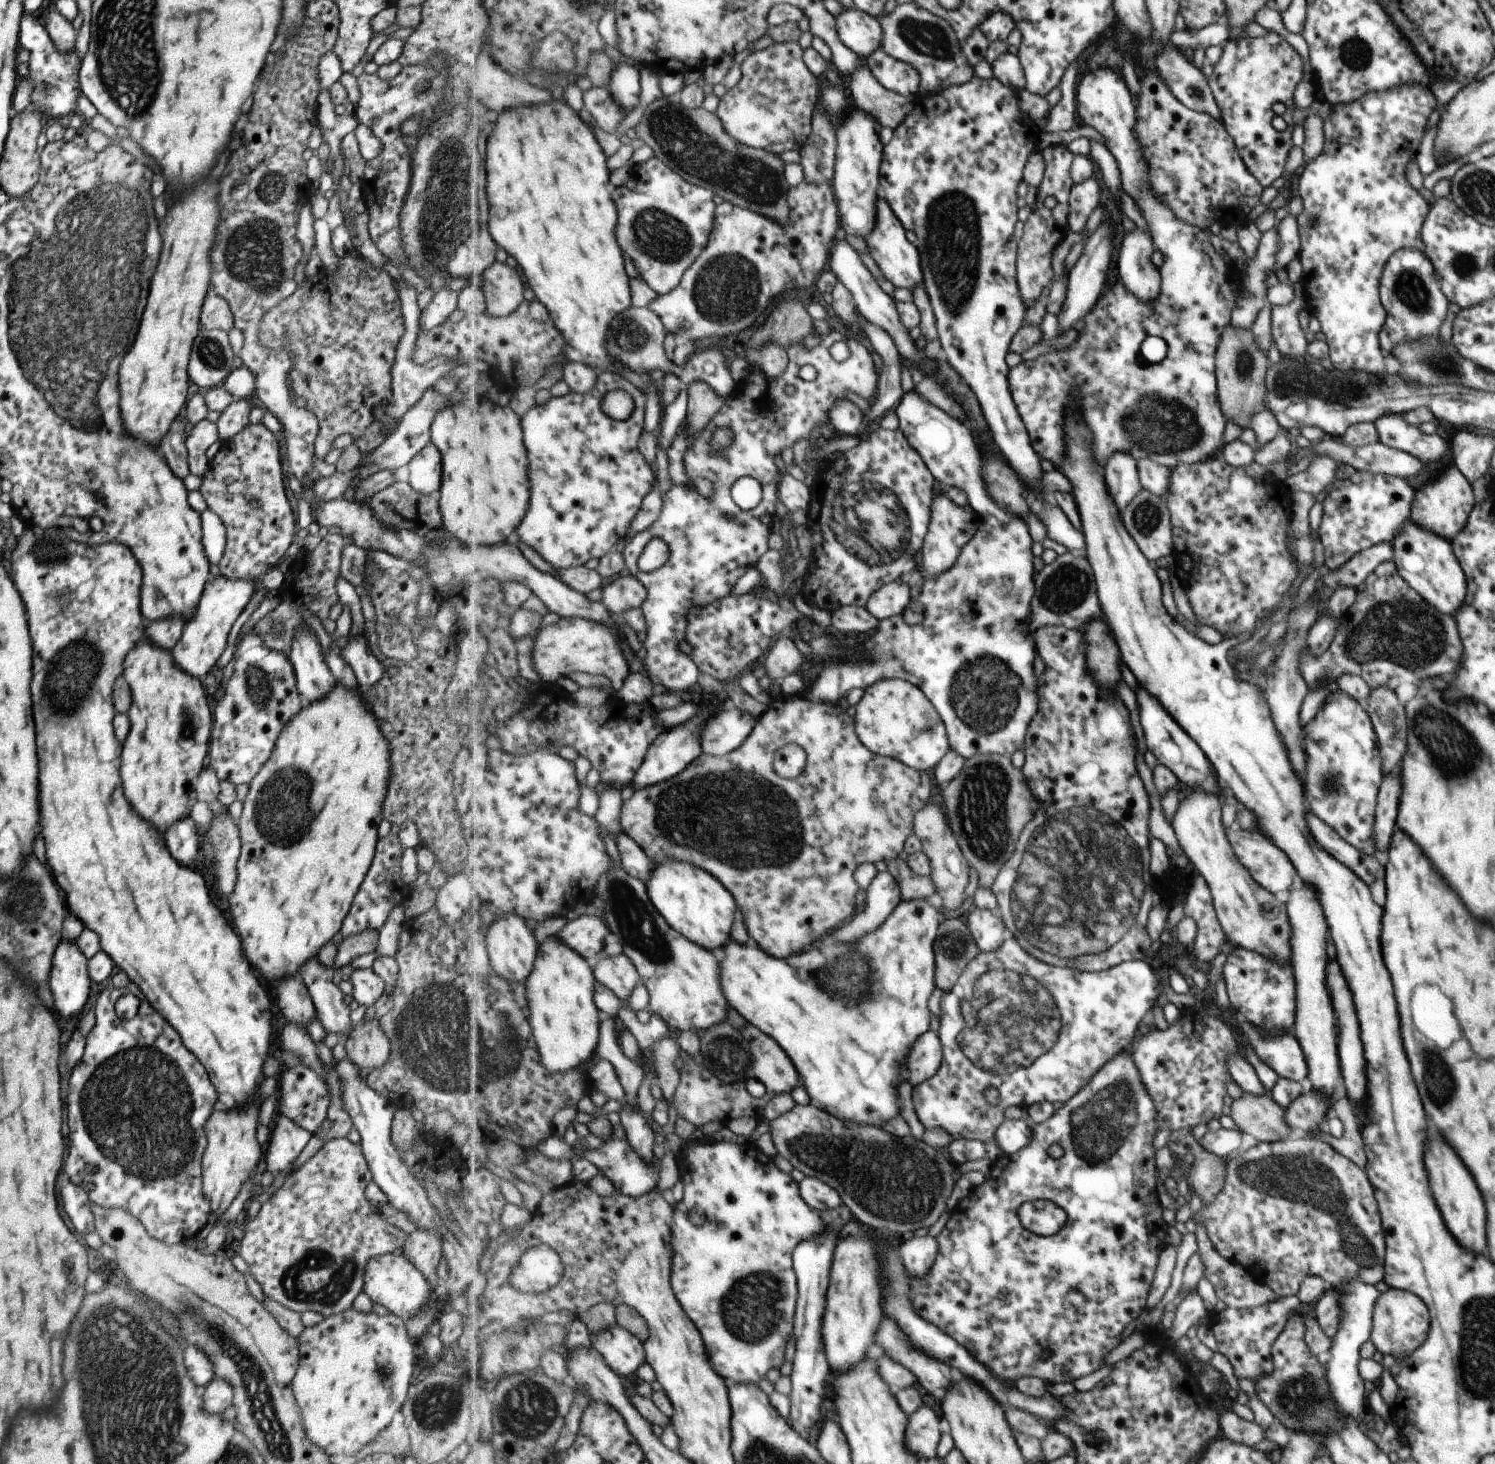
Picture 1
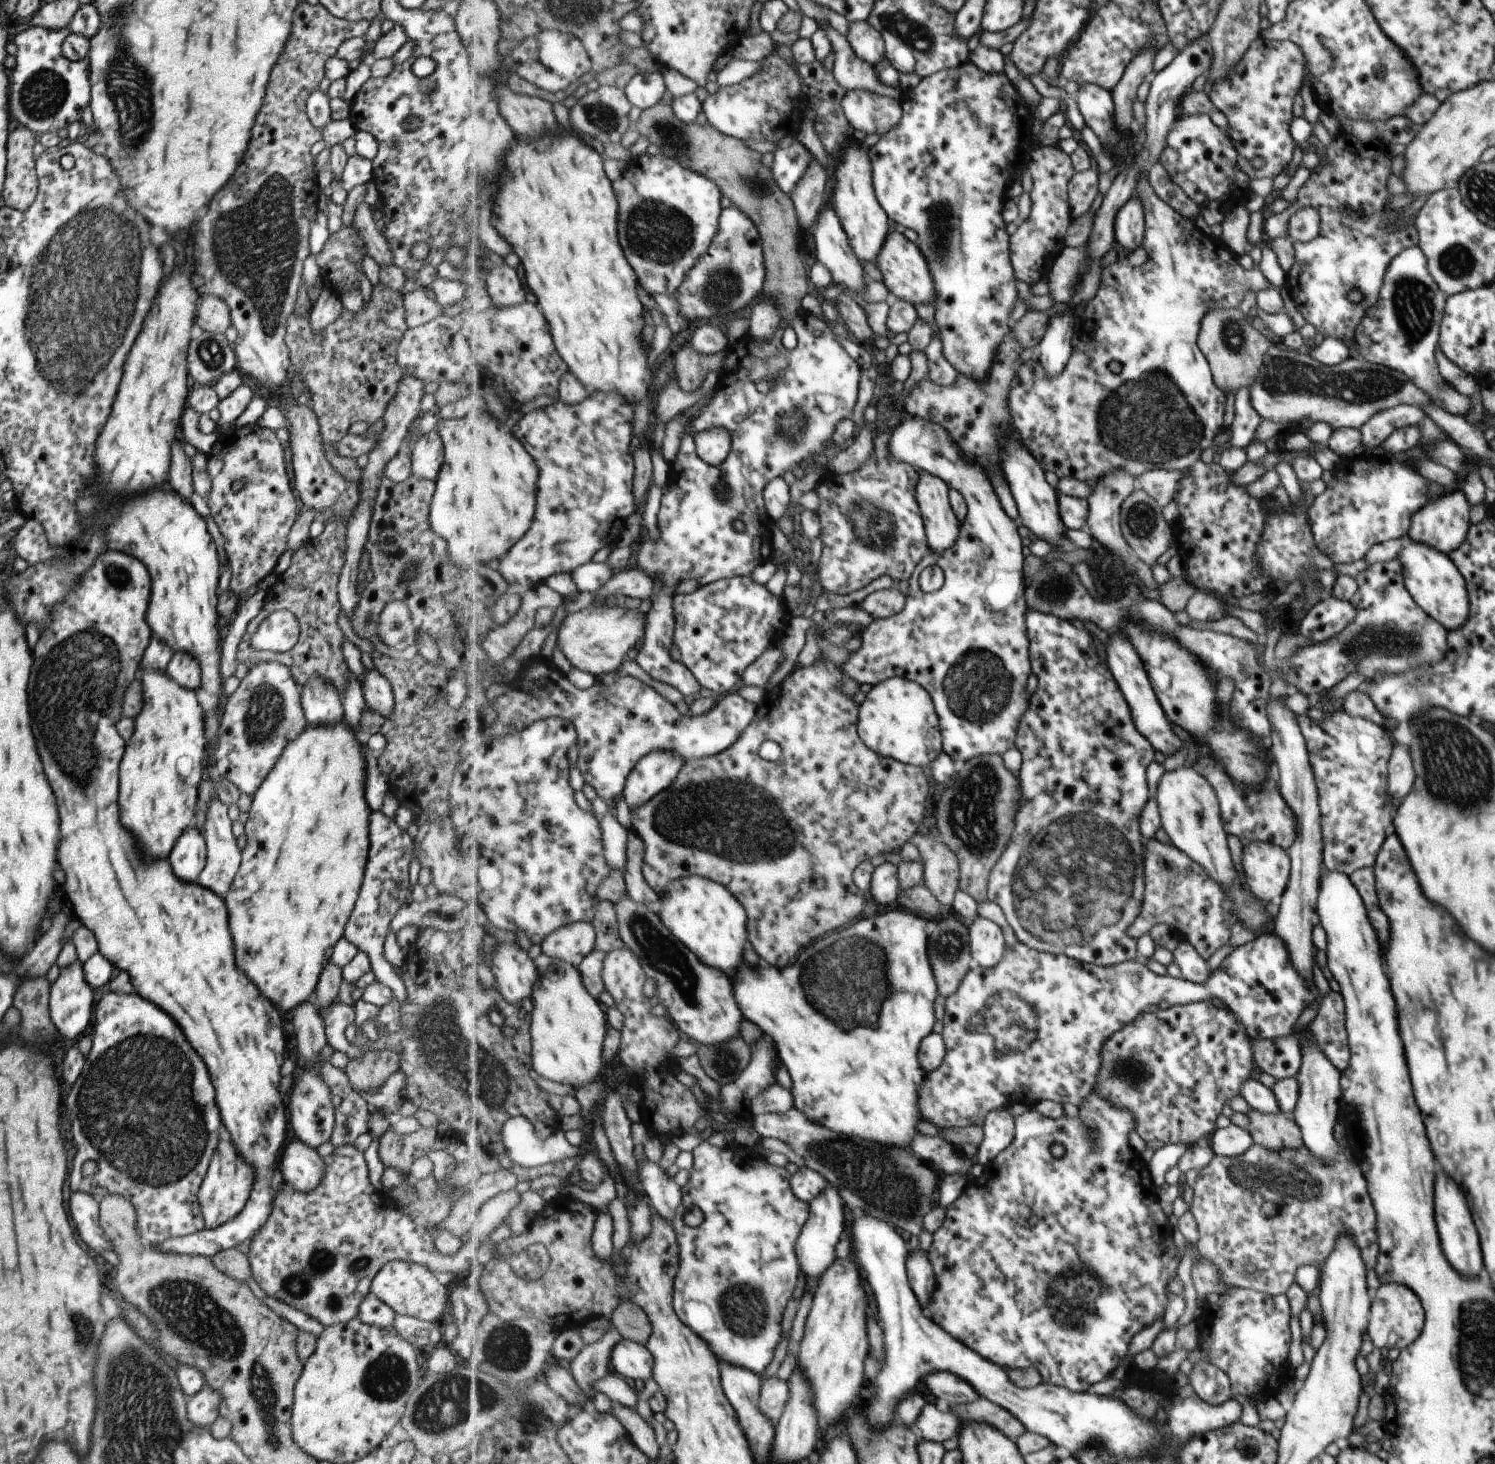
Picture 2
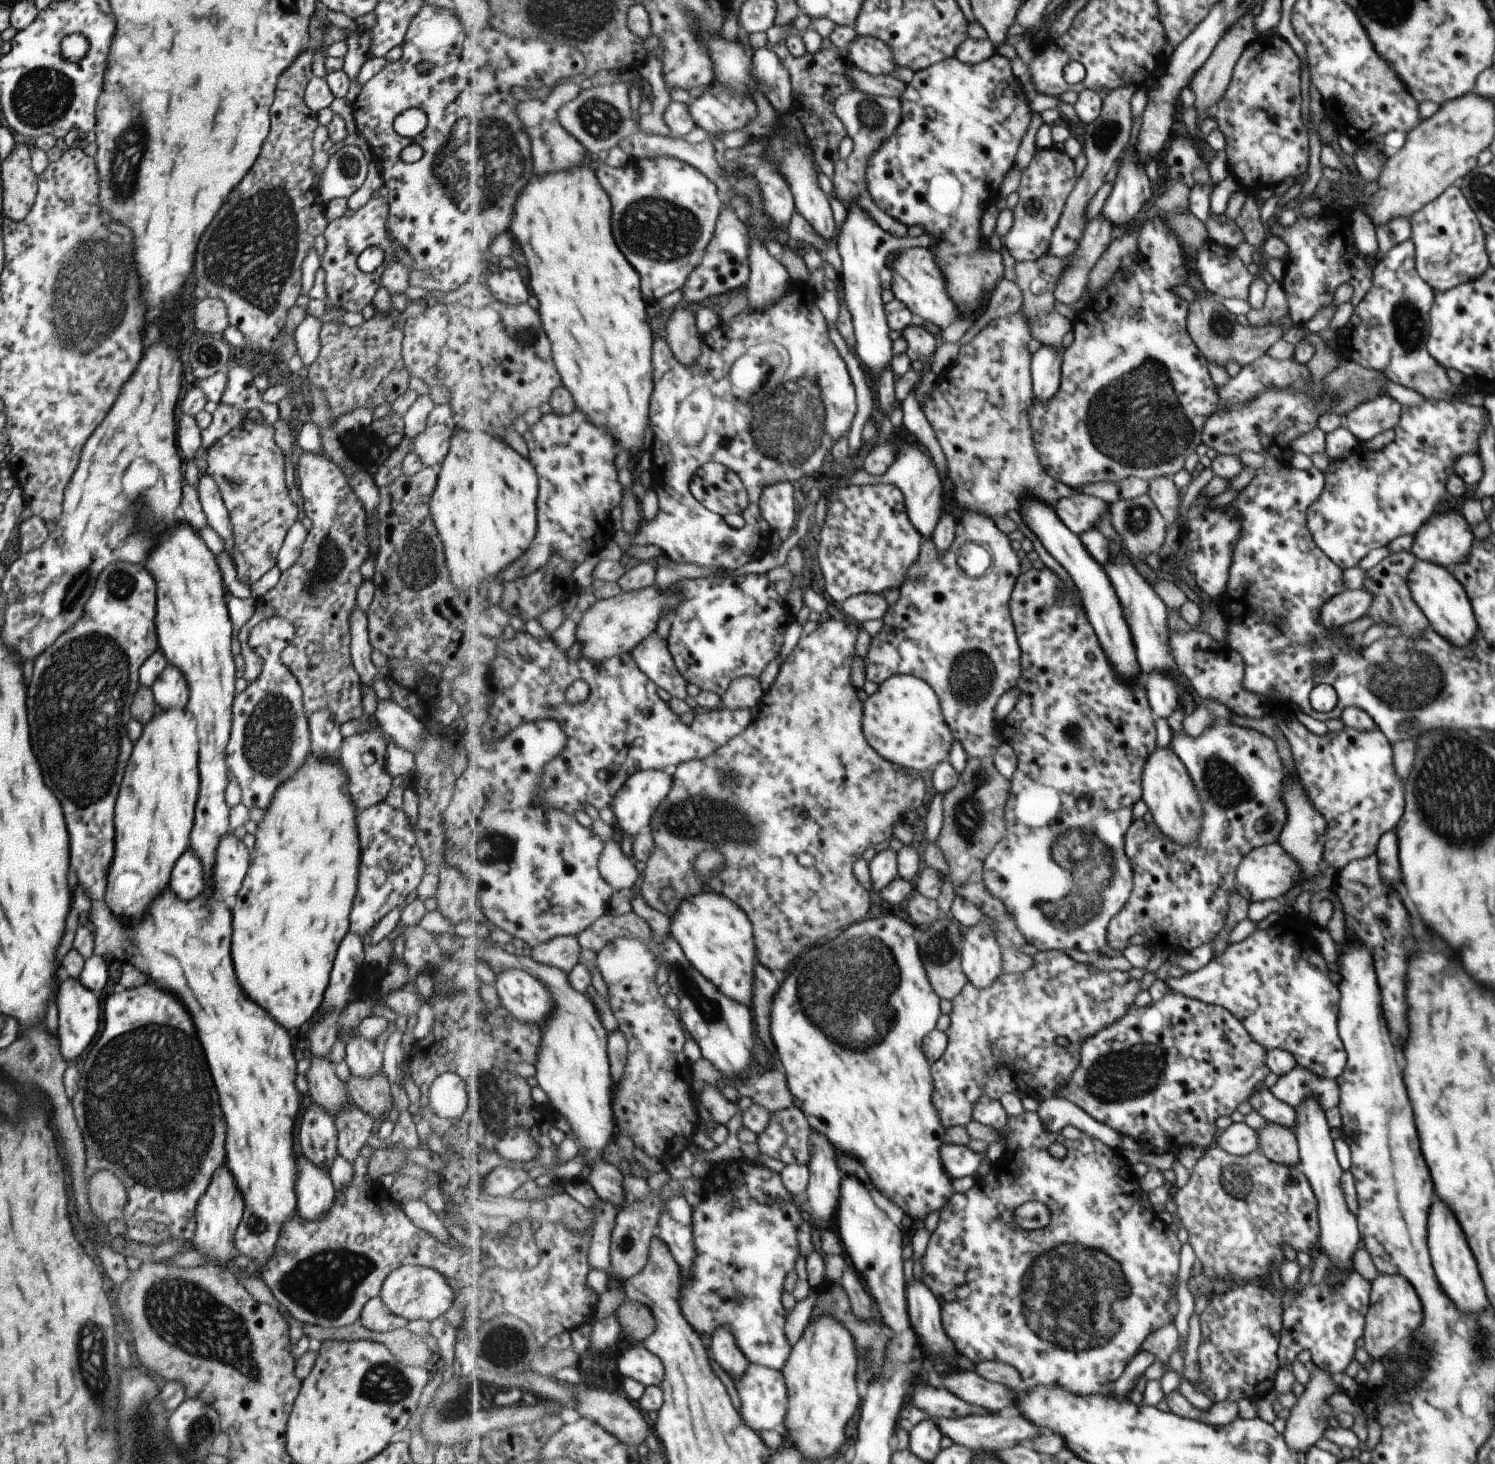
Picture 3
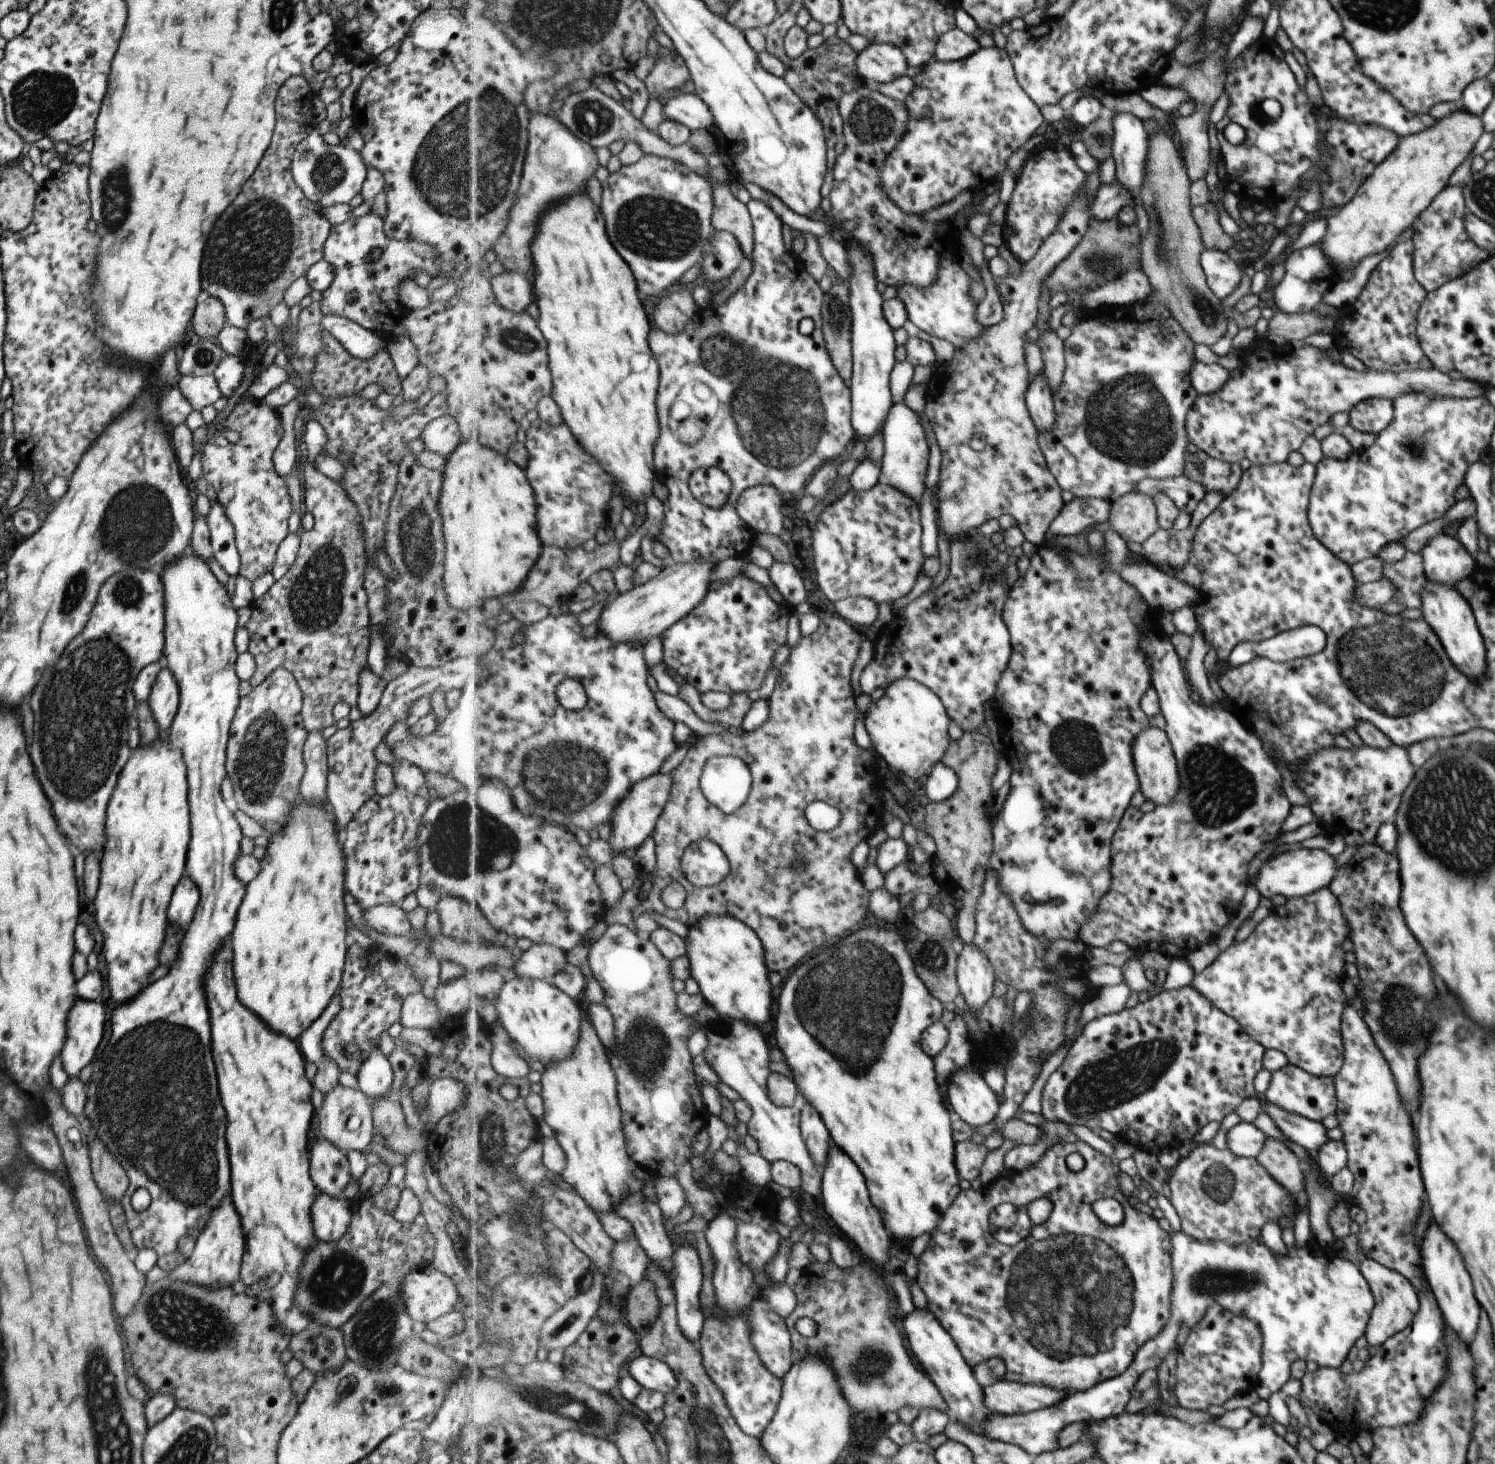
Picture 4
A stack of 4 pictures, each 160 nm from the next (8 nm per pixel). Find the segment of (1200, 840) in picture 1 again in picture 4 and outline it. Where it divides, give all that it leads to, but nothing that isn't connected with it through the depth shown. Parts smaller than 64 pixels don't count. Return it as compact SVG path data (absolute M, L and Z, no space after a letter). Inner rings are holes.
M1153 725L1142 730L1134 739L1133 756L1139 791L1144 800L1149 800L1154 808L1171 805L1178 789L1181 788L1181 774L1166 734Z

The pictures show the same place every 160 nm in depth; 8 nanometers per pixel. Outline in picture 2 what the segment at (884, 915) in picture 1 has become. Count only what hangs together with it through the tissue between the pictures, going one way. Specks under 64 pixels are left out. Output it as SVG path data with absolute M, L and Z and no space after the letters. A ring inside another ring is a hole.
M891 862L879 865L872 876L870 896L879 904L889 907L900 898L900 868Z

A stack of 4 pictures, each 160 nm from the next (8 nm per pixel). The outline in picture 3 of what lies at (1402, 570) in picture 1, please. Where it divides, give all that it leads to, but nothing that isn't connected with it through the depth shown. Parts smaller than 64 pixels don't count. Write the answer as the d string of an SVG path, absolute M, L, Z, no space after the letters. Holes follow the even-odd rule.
M1417 559L1412 571L1409 572L1408 588L1411 590L1412 600L1416 604L1421 604L1421 613L1425 612L1428 627L1457 648L1469 646L1469 642L1473 640L1477 632L1471 606L1469 606L1471 601L1448 569Z

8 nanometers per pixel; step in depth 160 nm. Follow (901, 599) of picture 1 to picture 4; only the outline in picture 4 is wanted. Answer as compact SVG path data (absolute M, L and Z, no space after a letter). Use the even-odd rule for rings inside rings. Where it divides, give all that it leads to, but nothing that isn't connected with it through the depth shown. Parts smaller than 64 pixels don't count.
M847 597L836 602L837 614L858 629L864 630L879 618L876 600L867 597Z

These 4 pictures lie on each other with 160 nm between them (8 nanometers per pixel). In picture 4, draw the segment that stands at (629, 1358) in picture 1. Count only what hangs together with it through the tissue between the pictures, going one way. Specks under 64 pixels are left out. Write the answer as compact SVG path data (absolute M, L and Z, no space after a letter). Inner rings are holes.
M647 1355L638 1356L629 1364L630 1374L643 1386L667 1396L677 1388L676 1372L665 1362Z

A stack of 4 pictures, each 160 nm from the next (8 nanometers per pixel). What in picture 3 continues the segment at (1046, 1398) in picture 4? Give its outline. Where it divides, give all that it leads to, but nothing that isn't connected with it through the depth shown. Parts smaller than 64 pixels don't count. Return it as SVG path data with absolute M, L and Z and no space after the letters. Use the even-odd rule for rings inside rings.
M959 1371L940 1374L940 1381L944 1388L973 1404L987 1408L990 1413L1003 1411L1010 1406L1017 1406L1019 1394L1005 1384L990 1382L975 1372Z

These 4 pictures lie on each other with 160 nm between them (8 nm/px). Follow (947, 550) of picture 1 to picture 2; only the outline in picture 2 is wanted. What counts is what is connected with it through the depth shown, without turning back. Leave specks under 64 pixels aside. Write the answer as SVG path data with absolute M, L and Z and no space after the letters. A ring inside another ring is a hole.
M921 472L917 498L926 524L928 543L936 556L956 546L963 522L950 500L951 488L941 477Z

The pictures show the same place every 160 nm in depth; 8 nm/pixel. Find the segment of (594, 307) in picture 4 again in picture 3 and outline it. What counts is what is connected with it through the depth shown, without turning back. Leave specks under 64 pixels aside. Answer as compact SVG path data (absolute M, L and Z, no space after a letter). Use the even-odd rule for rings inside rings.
M577 166L565 172L549 172L539 176L539 180L535 178L533 184L527 184L525 192L521 194L521 200L517 200L517 216L513 216L513 224L511 224L511 232L515 234L515 238L519 240L521 248L525 250L527 256L527 266L531 270L531 288L537 294L537 298L541 300L541 319L545 332L552 341L553 358L556 368L562 377L562 385L567 388L569 394L573 394L573 398L577 400L575 408L581 408L583 412L591 414L589 420L593 420L593 424L603 426L605 432L615 434L617 444L621 444L623 448L629 448L631 452L643 452L645 449L645 432L649 428L649 402L651 402L651 394L653 394L653 332L651 332L651 324L649 324L649 316L647 316L647 306L641 294L641 278L639 272L631 266L631 262L623 256L623 252L617 248L617 242L613 238L613 230L611 230L611 218L613 218L612 200L607 194L607 190L601 186L596 170L589 166Z

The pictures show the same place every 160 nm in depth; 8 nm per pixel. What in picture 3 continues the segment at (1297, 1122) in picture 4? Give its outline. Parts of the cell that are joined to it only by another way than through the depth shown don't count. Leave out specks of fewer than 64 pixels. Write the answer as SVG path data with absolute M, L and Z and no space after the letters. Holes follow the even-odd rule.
M1263 1088L1253 1092L1253 1096L1248 1100L1254 1112L1263 1116L1268 1122L1273 1122L1293 1130L1295 1126L1294 1108L1287 1106L1271 1095L1268 1089Z

